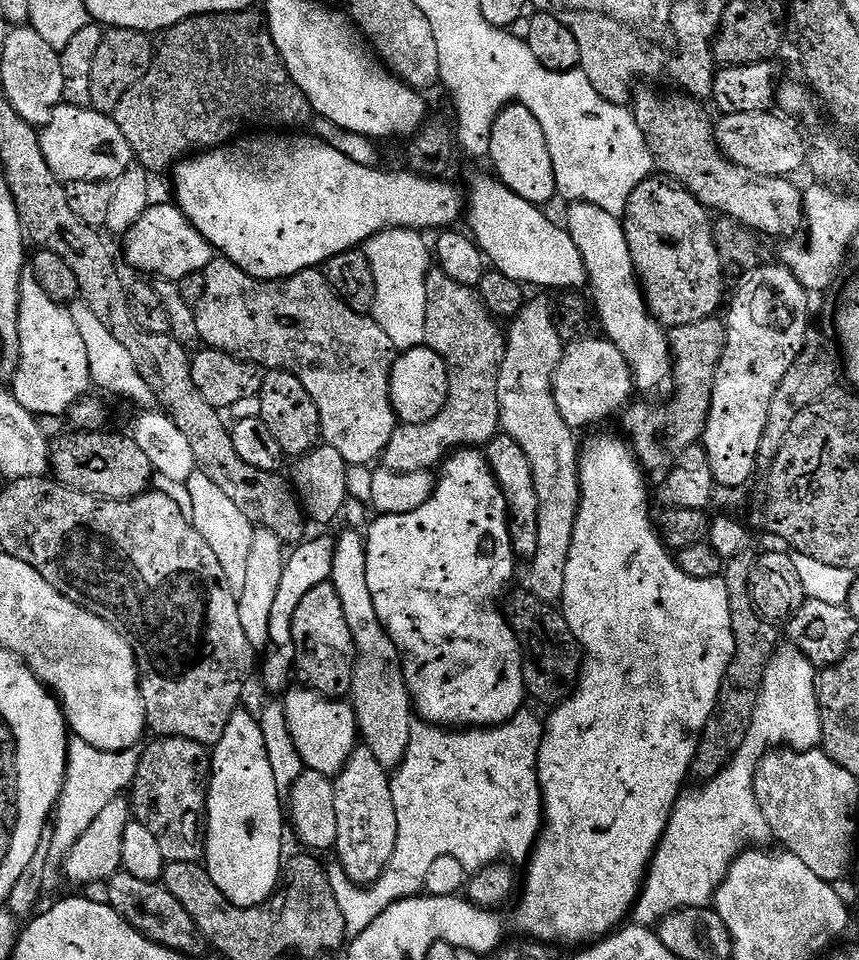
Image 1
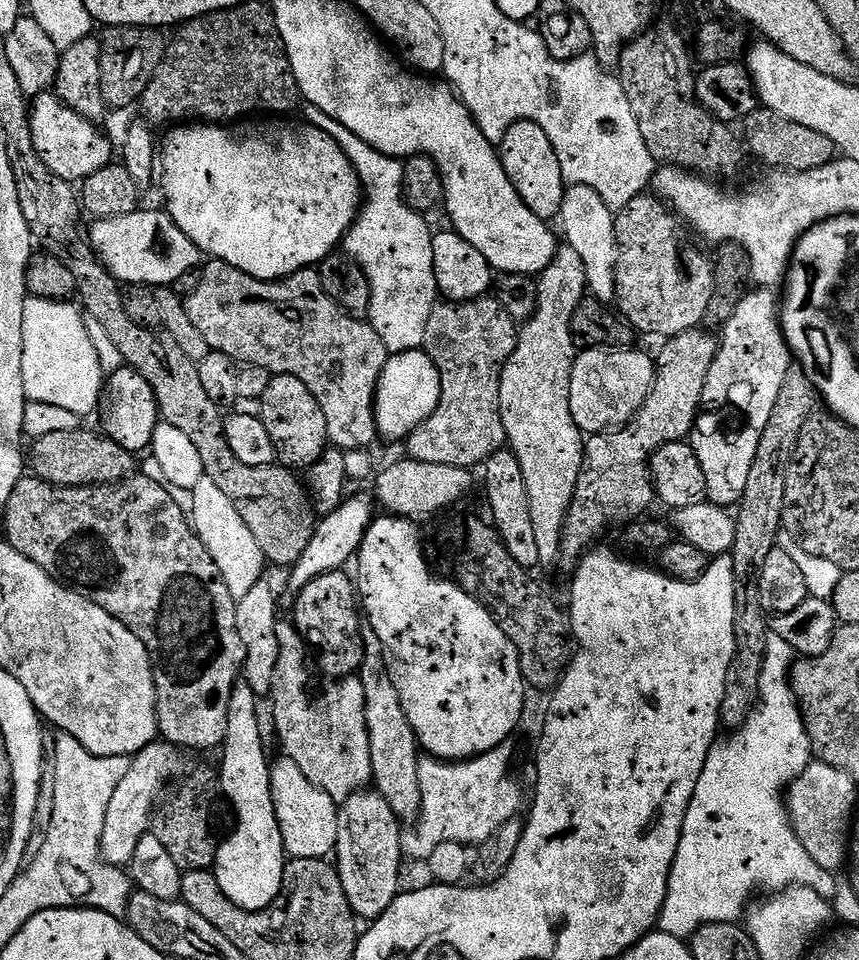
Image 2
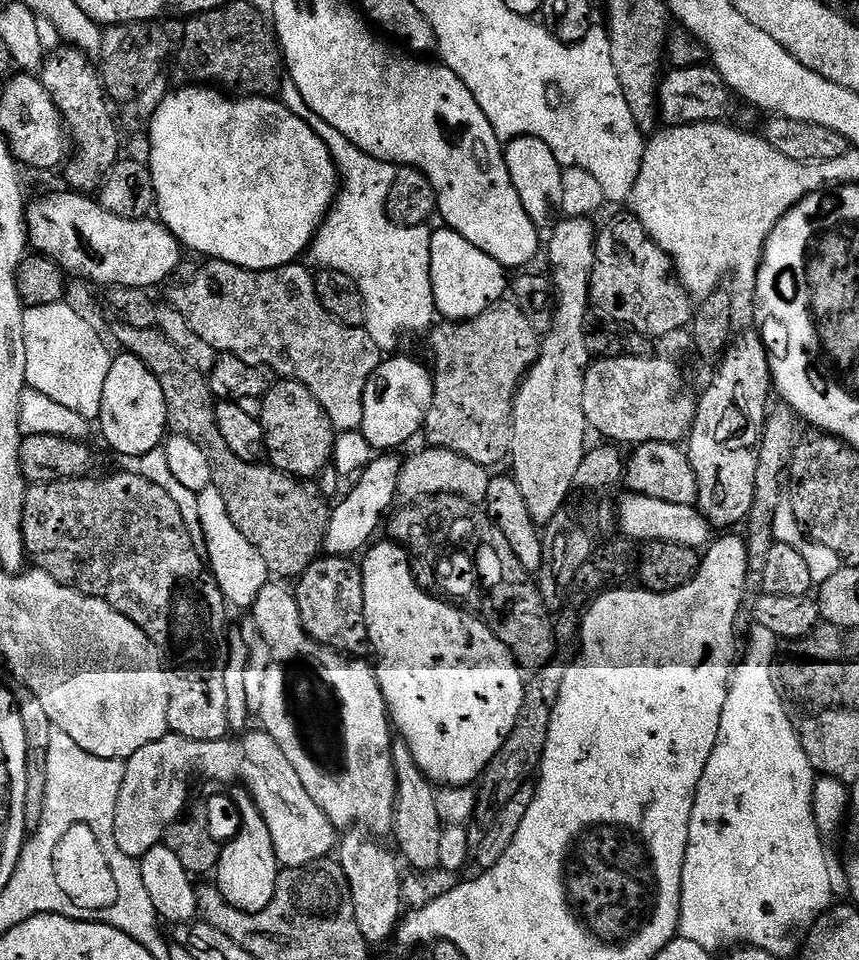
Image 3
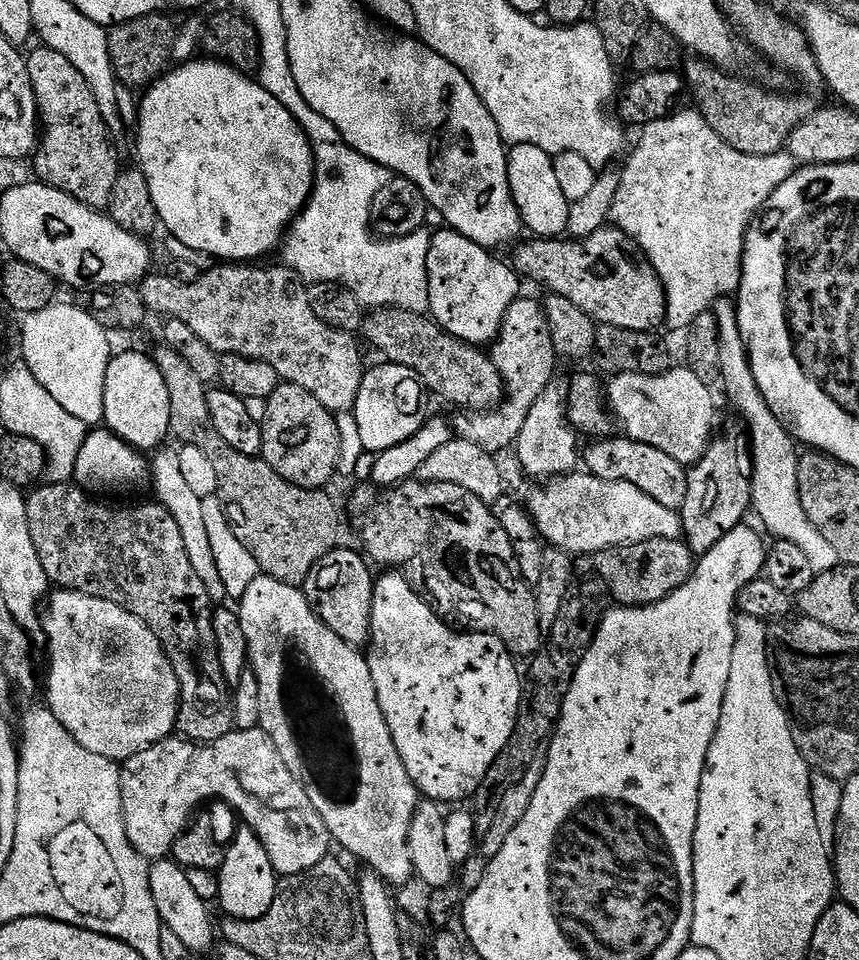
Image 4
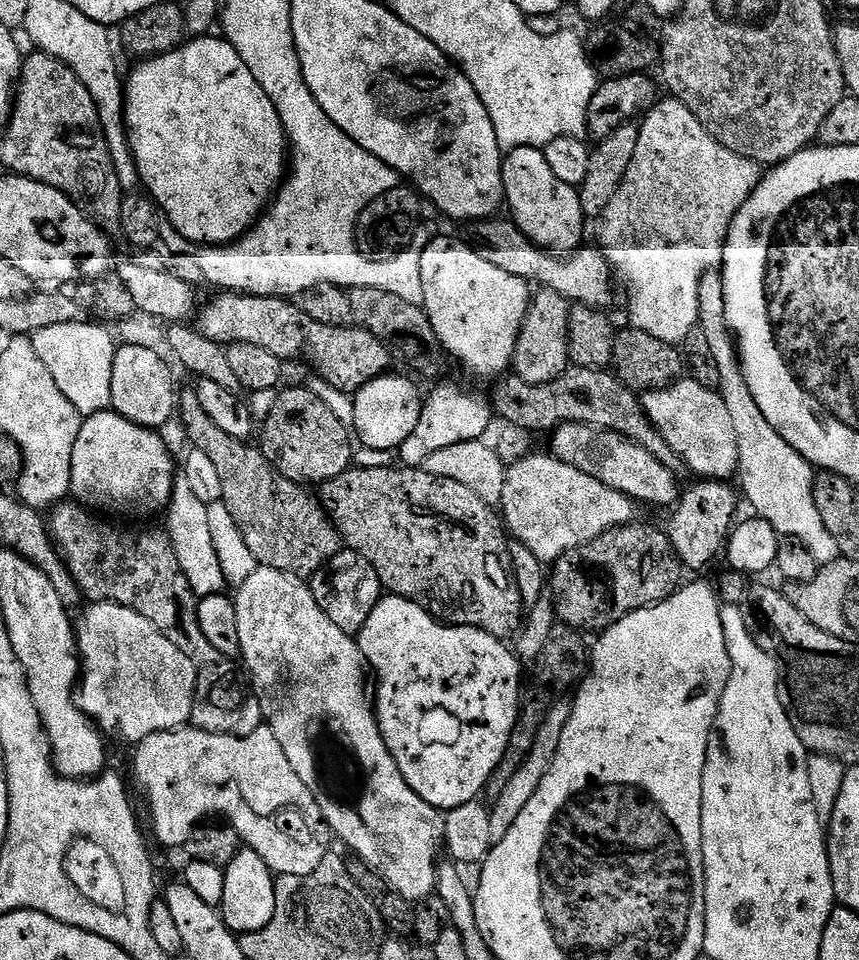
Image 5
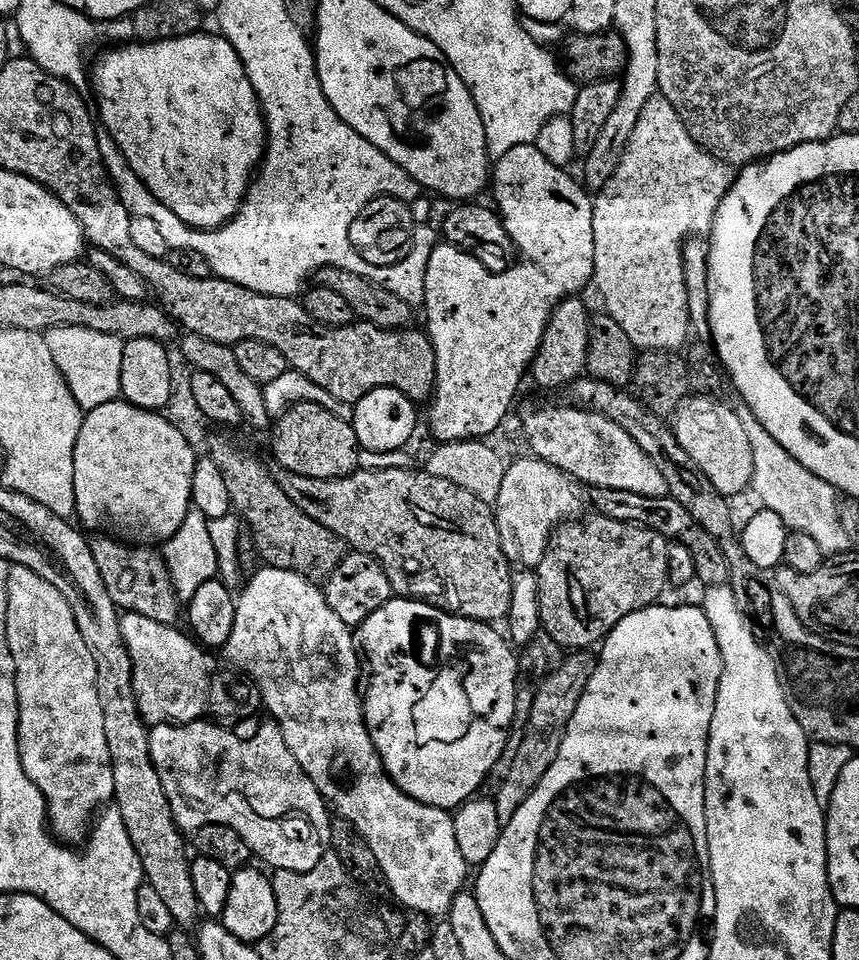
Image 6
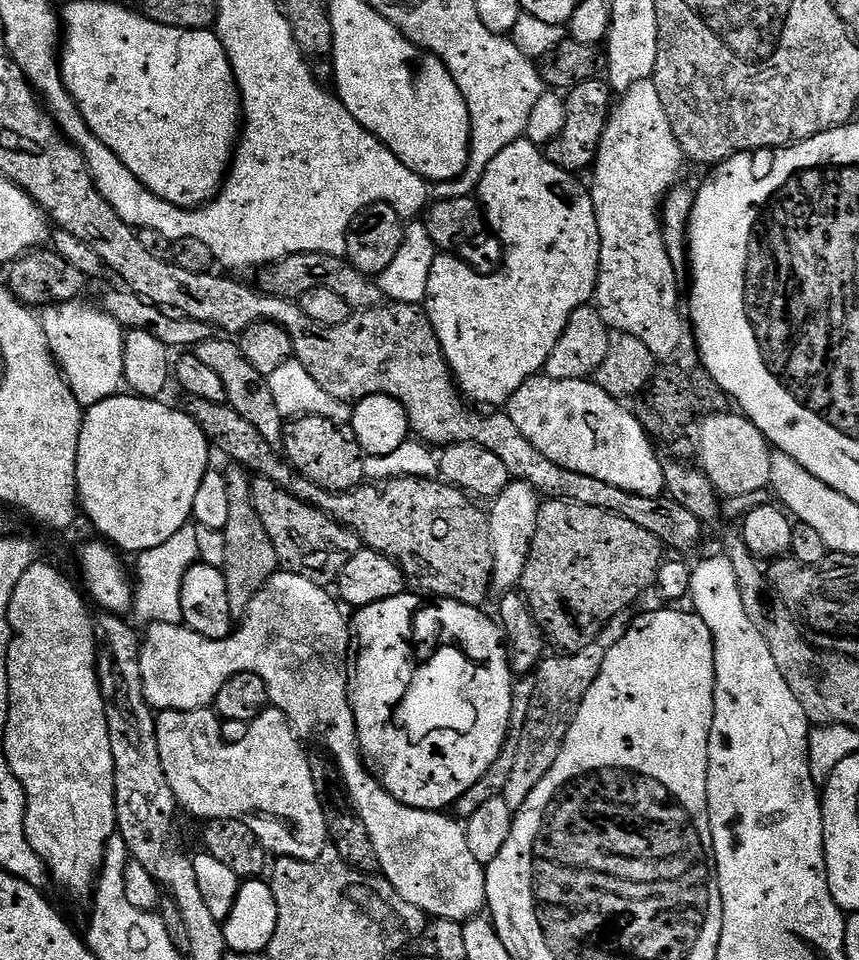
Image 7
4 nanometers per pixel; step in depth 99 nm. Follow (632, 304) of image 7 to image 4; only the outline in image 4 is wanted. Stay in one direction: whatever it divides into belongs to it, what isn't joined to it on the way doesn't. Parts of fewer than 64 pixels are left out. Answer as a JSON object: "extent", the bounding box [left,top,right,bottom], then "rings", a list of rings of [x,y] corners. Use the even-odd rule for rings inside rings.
{"extent":[610,110,798,330],"rings":[[[677,110],[639,129],[636,149],[633,152],[631,149],[623,161],[625,164],[620,172],[620,185],[610,217],[611,223],[621,228],[654,266],[668,303],[667,327],[680,330],[687,330],[690,322],[694,322],[698,314],[709,311],[718,298],[739,293],[744,235],[774,190],[778,190],[778,186],[782,186],[798,167],[796,159],[787,151],[755,156],[734,150],[734,146],[714,134],[710,122],[706,122],[699,110],[691,111]]]}

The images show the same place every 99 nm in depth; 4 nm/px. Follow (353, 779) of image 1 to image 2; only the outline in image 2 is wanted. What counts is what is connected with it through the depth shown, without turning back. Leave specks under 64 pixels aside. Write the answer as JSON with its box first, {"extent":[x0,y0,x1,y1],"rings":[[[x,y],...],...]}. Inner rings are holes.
{"extent":[334,790,402,922],"rings":[[[375,790],[355,792],[349,800],[343,801],[338,808],[338,842],[334,853],[336,873],[342,878],[342,890],[346,890],[346,898],[352,911],[361,921],[371,922],[388,909],[402,891],[402,828],[401,820],[386,802],[386,798]]]}

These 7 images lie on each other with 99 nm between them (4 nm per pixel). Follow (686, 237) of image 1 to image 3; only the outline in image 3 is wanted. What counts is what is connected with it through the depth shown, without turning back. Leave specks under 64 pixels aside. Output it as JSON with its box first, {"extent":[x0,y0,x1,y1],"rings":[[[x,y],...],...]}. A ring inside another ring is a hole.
{"extent":[588,214,694,338],"rings":[[[631,214],[616,216],[605,228],[599,229],[596,238],[596,261],[592,266],[588,294],[591,303],[595,307],[597,304],[609,316],[609,321],[617,320],[612,322],[649,338],[668,336],[679,328],[687,329],[694,315],[693,297],[688,295],[684,285],[680,283],[680,278],[672,267],[672,260],[648,236],[638,217]]]}

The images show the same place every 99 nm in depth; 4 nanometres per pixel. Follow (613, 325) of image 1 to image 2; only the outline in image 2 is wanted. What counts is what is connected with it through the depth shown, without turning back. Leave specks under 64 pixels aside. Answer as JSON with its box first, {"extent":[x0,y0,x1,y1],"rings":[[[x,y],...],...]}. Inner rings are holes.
{"extent":[559,184,620,305],"rings":[[[569,184],[564,189],[562,198],[562,210],[559,219],[564,220],[564,236],[567,247],[578,250],[578,258],[582,258],[582,266],[586,266],[586,282],[588,292],[601,304],[611,305],[616,299],[616,263],[620,249],[616,247],[616,218],[613,209],[602,202],[602,197],[590,186],[578,186]]]}

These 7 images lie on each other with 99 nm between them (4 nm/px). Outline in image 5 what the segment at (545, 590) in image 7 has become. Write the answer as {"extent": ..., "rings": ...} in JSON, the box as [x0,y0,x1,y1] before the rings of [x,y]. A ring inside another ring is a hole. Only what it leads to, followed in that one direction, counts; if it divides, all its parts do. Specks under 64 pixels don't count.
{"extent":[550,522,682,634],"rings":[[[633,522],[623,528],[612,528],[608,532],[602,533],[598,538],[594,538],[585,547],[575,548],[573,552],[568,552],[561,556],[554,565],[556,577],[553,575],[550,580],[551,587],[556,587],[554,591],[554,599],[556,602],[556,615],[561,625],[567,626],[572,630],[579,630],[581,633],[589,634],[588,632],[596,632],[595,634],[603,633],[604,629],[612,624],[617,624],[622,618],[626,618],[631,612],[637,612],[643,608],[651,608],[653,604],[661,604],[674,595],[681,587],[680,572],[682,573],[682,565],[676,556],[676,552],[672,549],[672,543],[668,540],[667,531],[656,528],[639,528],[639,523]]]}

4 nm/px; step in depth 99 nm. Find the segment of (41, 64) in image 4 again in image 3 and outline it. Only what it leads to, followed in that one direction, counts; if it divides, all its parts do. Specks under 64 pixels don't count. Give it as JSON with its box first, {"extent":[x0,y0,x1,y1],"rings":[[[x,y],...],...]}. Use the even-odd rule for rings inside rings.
{"extent":[38,46,121,194],"rings":[[[61,46],[51,49],[45,55],[38,79],[54,98],[54,106],[58,106],[60,117],[64,119],[74,145],[74,155],[63,169],[64,176],[68,179],[67,187],[81,194],[95,193],[121,155],[120,132],[108,109],[110,101],[100,80],[99,67],[94,63],[93,57],[81,48]]]}

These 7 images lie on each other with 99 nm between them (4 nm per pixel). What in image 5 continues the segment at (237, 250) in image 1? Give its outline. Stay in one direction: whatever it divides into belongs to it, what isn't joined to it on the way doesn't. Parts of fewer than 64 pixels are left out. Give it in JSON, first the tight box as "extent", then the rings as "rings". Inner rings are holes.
{"extent":[124,34,290,246],"rings":[[[209,34],[206,36],[197,36],[195,38],[189,39],[187,42],[180,45],[179,48],[173,50],[173,52],[167,52],[161,56],[153,56],[151,58],[145,59],[132,73],[127,73],[126,76],[126,95],[124,97],[124,124],[128,128],[128,145],[132,148],[132,156],[136,159],[136,169],[140,175],[140,184],[143,187],[148,187],[146,189],[147,195],[151,197],[154,201],[157,209],[162,213],[163,219],[174,226],[174,230],[178,230],[178,234],[182,234],[182,238],[186,238],[190,243],[197,246],[223,246],[225,244],[230,244],[234,240],[239,240],[257,220],[260,219],[262,213],[269,207],[270,201],[275,197],[282,181],[286,176],[286,157],[289,155],[290,149],[288,146],[288,135],[284,133],[284,127],[282,126],[282,118],[278,118],[278,110],[275,109],[274,102],[270,102],[270,97],[266,94],[265,90],[259,86],[258,81],[254,78],[253,74],[250,74],[250,69],[243,62],[242,57],[238,54],[238,50],[234,48],[232,44],[219,35]]]}

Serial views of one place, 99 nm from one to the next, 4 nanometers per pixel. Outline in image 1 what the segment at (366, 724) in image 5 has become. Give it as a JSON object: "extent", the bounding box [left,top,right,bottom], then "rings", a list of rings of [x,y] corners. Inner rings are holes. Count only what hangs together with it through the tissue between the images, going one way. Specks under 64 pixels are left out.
{"extent":[283,686,358,778],"rings":[[[292,686],[283,693],[286,722],[289,723],[290,737],[294,740],[305,769],[329,778],[335,778],[344,771],[346,762],[358,746],[356,711],[351,703],[343,699],[329,700],[311,688]]]}

